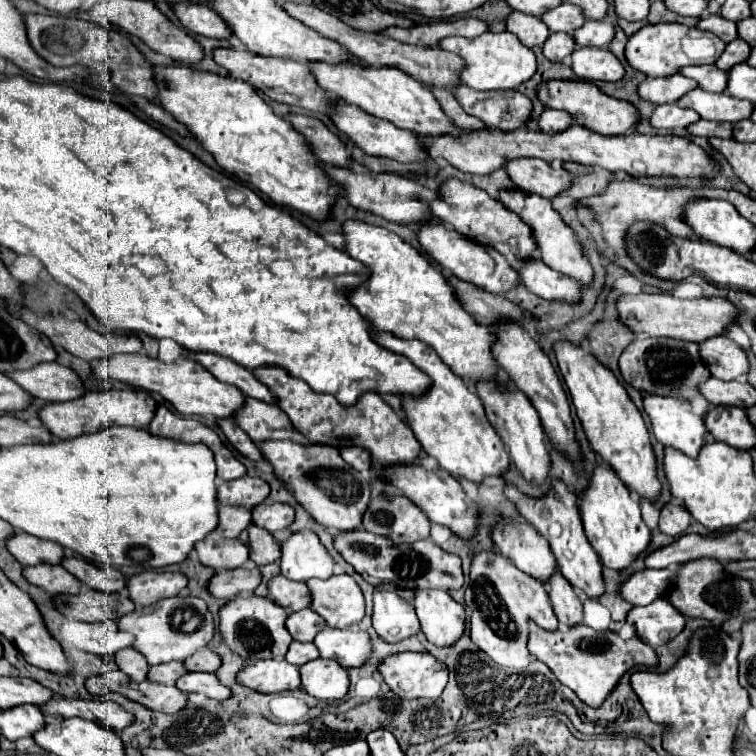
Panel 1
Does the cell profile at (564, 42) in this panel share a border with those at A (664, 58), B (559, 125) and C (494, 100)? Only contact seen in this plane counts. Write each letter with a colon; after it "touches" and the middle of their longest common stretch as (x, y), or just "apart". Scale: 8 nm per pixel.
A: apart
B: apart
C: apart

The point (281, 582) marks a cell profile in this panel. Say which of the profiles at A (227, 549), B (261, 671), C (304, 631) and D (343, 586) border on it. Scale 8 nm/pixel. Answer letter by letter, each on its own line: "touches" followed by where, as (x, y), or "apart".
A: apart
B: apart
C: touches (300, 610)
D: touches (310, 592)

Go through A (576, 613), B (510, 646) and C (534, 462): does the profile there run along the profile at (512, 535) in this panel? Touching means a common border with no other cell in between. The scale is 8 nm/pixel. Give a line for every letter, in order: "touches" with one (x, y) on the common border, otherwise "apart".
A: touches (550, 577)
B: touches (520, 569)
C: apart

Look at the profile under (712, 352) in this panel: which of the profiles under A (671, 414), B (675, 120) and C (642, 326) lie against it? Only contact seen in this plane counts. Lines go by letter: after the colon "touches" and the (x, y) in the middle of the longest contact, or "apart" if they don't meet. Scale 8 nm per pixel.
A: apart
B: apart
C: touches (712, 337)

